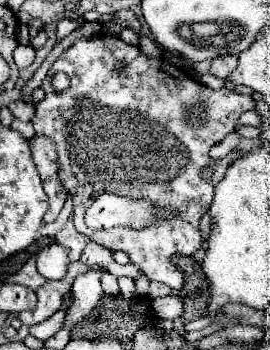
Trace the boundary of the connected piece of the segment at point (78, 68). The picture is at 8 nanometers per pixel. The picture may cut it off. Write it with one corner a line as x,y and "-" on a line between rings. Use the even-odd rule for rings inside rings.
100,34
88,40
76,40
48,70
42,88
46,90
46,96
36,104
36,116
32,122
36,134
50,136
56,142
56,150
60,158
60,182
72,194
76,230
112,252
114,250
126,252
134,266
138,266
150,280
170,286
172,294
196,296
196,292
184,292
184,274
172,264
172,256
194,254
202,248
198,222
204,216
204,212
210,208
210,202
214,198
214,188
222,180
226,168
230,166
230,162
234,162
234,158
242,156
240,152
230,152
230,156
224,160
212,160
208,156
208,150
236,128
236,122
242,112
254,108
252,96
228,88
212,90
200,84
194,76
190,76
188,70
172,64
168,58
164,56
148,58
140,52
140,48
130,46
120,38
108,34
-
56,72
64,72
70,78
70,86
66,90
60,92
54,90
52,76
-
204,168
212,168
214,176
210,180
202,178
-
102,192
114,192
130,198
144,198
170,208
174,206
174,210
182,214
170,220
158,218
148,230
112,228
108,232
96,232
86,228
84,212
88,204

